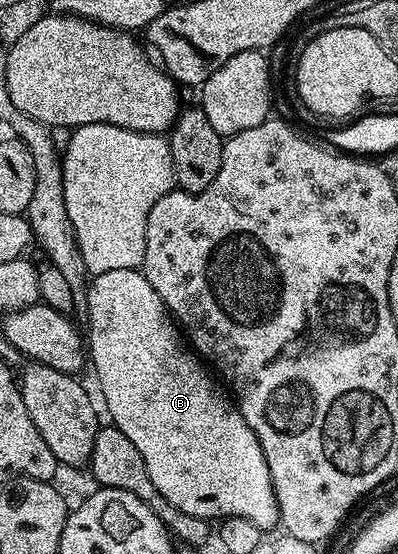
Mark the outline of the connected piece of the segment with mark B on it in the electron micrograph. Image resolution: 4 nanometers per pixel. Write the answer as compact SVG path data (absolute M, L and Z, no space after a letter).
M111 269L111 273L92 276L91 282L93 284L89 287L87 355L91 360L91 367L93 363L94 373L97 374L97 383L101 386L101 399L105 402L110 417L113 418L110 419L112 426L117 427L123 433L123 437L127 437L127 441L135 445L135 449L139 449L139 457L143 457L143 465L147 465L147 477L151 477L155 489L159 489L159 493L163 493L163 497L167 497L167 501L171 501L175 509L183 509L183 513L191 513L191 517L210 521L220 521L227 517L247 517L247 521L255 521L255 525L259 525L262 529L273 526L276 528L279 523L277 498L271 485L271 473L267 469L267 457L263 455L263 449L259 445L259 437L255 437L251 425L247 425L247 421L241 416L241 410L237 408L236 402L217 388L218 380L205 375L206 364L183 342L178 324L163 305L159 293L151 289L151 281L147 281L144 273L137 269Z

